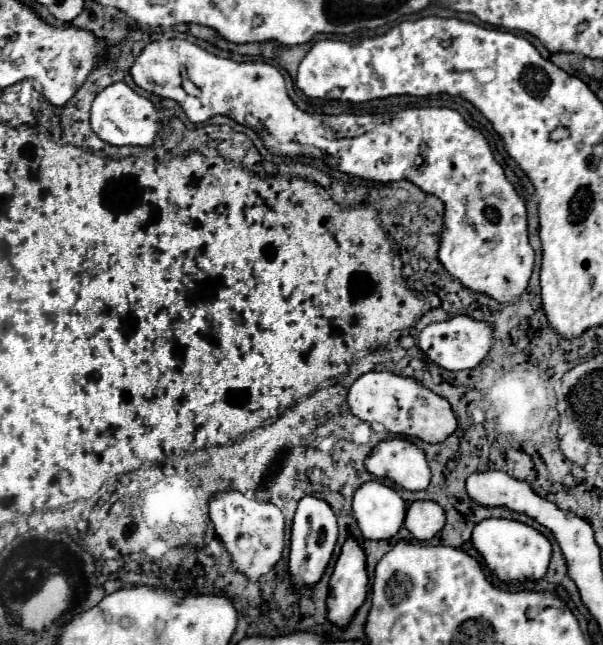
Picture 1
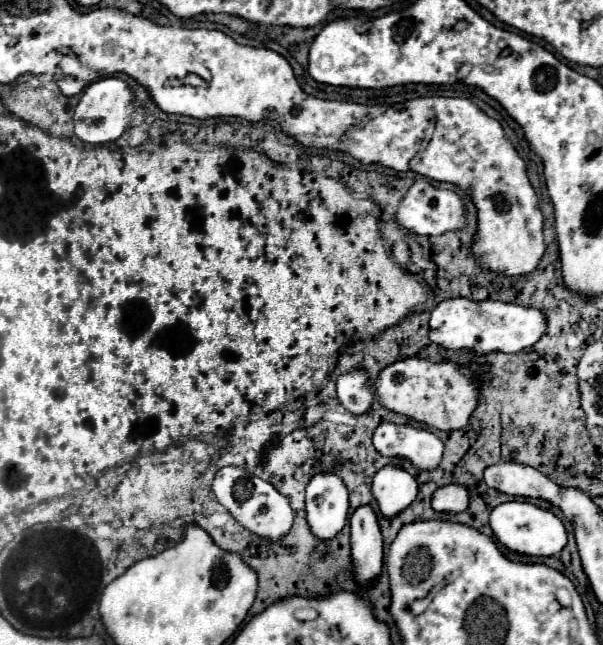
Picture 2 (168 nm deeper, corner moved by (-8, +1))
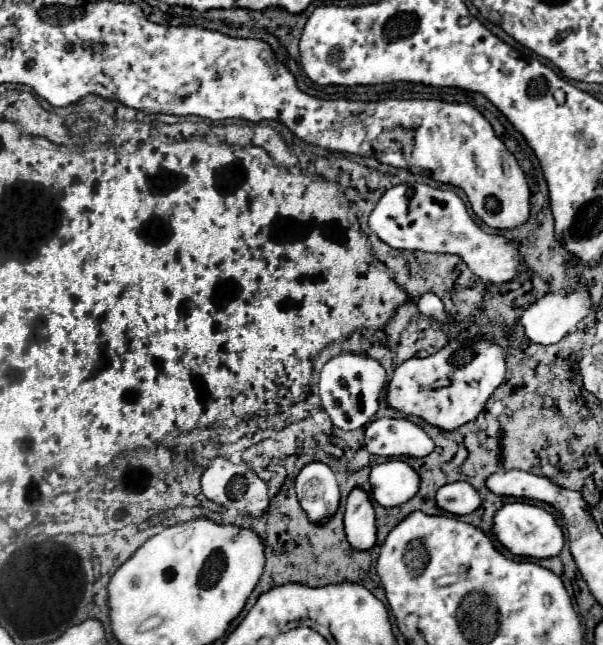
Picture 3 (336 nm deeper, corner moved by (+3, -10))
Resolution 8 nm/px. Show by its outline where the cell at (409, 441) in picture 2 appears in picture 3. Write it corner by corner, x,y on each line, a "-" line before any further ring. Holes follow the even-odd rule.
407,418
373,420
365,430
365,446
371,454
383,458
393,456
425,458
435,448
433,440

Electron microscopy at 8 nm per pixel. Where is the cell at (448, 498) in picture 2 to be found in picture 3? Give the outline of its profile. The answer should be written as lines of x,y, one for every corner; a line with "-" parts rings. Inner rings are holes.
453,482
453,484
445,484
437,490
437,508
453,514
453,516
463,516
463,514
471,514
481,506
481,498
475,492
475,488
467,482

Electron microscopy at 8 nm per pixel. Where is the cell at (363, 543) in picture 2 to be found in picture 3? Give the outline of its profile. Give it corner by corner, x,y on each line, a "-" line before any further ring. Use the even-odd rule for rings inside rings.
355,488
347,498
345,536
353,548
365,552
375,546
375,512
369,496

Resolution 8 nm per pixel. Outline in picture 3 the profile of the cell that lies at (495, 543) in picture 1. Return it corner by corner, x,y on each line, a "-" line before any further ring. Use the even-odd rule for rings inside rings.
515,502
505,504
493,518
493,528
497,542
507,548
515,556
527,556
527,558
551,558
557,556
563,548
563,532
557,526
555,518
545,512
539,506
527,504
527,502

